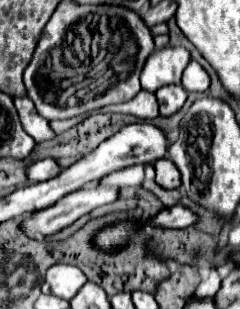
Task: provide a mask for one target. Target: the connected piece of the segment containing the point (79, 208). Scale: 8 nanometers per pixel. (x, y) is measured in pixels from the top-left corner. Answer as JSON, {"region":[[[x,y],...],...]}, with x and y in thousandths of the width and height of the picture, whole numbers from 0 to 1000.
{"region":[[[408,589],[392,602],[292,621],[225,667],[158,680],[133,712],[92,718],[92,744],[108,751],[108,764],[133,764],[133,770],[150,764],[183,770],[183,764],[233,757],[242,744],[292,731],[300,718],[383,686],[392,673],[483,654],[492,634],[500,634],[500,602]]]}

